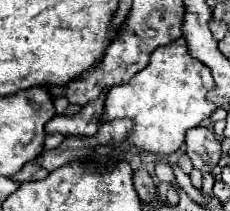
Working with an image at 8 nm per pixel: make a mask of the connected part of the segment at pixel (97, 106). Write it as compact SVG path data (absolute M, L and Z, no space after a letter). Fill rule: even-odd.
M102 93L96 101L84 105L76 115L62 117L56 115L52 121L46 123L46 133L62 133L64 137L92 137L98 133L98 121L104 113L104 99L106 93Z

